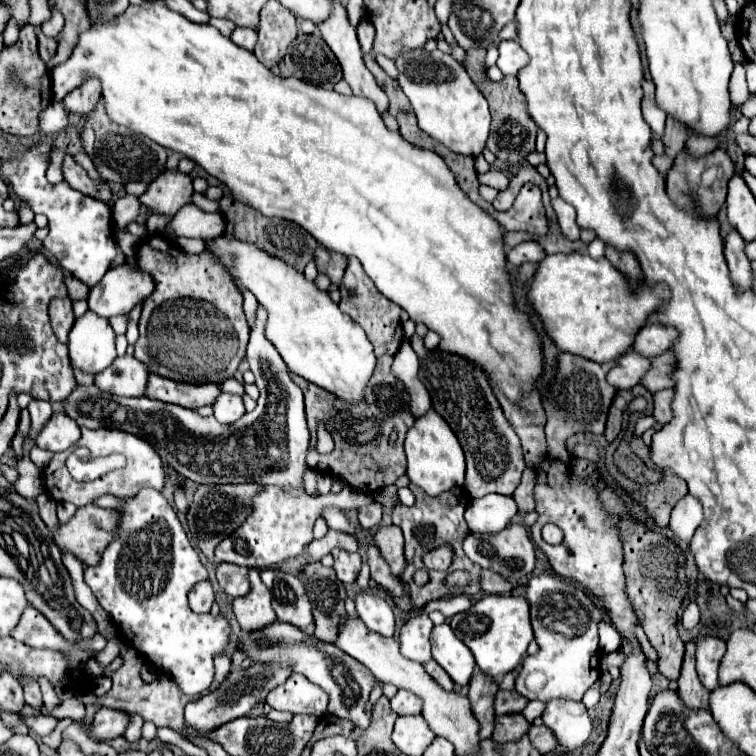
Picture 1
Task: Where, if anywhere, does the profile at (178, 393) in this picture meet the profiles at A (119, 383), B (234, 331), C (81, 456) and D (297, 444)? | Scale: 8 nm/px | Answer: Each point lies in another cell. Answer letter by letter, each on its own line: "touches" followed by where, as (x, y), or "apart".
A: touches (146, 383)
B: touches (182, 381)
C: apart
D: touches (169, 403)

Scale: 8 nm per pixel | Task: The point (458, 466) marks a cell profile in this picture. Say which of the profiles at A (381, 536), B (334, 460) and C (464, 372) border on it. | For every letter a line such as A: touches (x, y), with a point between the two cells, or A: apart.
A: apart
B: touches (408, 431)
C: touches (454, 434)

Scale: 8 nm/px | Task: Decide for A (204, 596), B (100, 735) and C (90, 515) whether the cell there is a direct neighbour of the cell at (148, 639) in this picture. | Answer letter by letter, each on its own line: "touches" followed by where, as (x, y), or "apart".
A: touches (188, 601)
B: apart
C: touches (108, 542)

